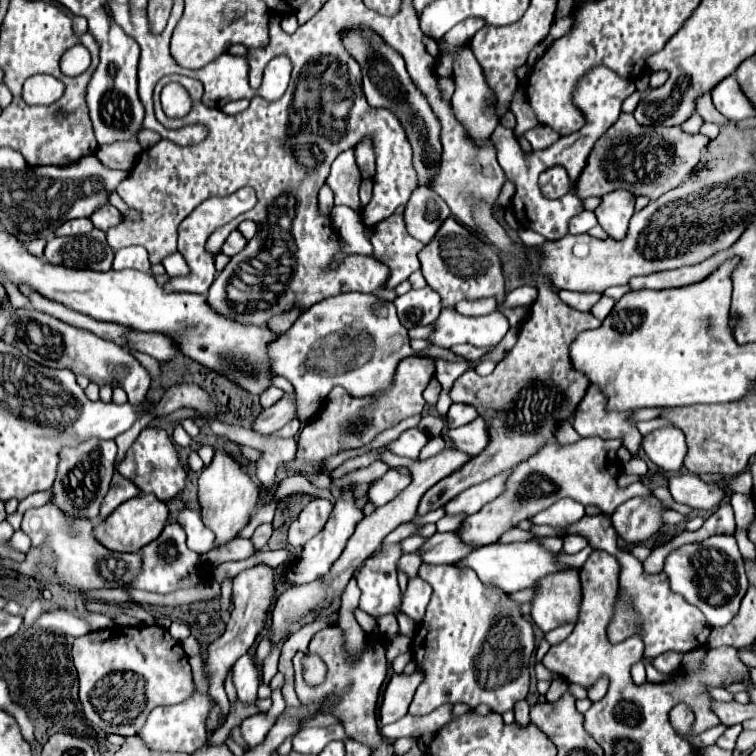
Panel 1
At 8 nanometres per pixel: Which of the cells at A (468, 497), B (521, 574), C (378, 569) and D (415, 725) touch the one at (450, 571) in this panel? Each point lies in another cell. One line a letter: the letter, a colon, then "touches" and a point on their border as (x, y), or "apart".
A: apart
B: touches (480, 579)
C: apart
D: touches (432, 711)

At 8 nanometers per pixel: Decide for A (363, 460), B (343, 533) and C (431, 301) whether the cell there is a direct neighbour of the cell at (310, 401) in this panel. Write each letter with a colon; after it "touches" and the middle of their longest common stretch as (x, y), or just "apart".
A: apart
B: apart
C: touches (398, 317)

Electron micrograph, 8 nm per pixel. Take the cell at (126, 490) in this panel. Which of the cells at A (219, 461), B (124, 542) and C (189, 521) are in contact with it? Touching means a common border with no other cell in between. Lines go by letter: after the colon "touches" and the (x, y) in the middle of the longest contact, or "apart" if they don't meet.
A: apart
B: touches (118, 506)
C: apart

